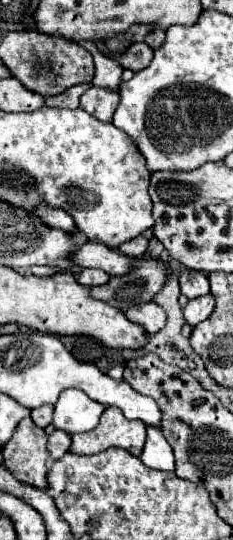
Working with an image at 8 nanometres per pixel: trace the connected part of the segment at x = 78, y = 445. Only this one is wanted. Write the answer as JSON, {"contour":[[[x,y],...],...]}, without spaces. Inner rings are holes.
{"contour":[[[106,408],[98,426],[86,434],[74,434],[70,452],[98,454],[118,446],[132,456],[140,456],[146,440],[146,426],[140,420],[128,420],[118,408]]]}

